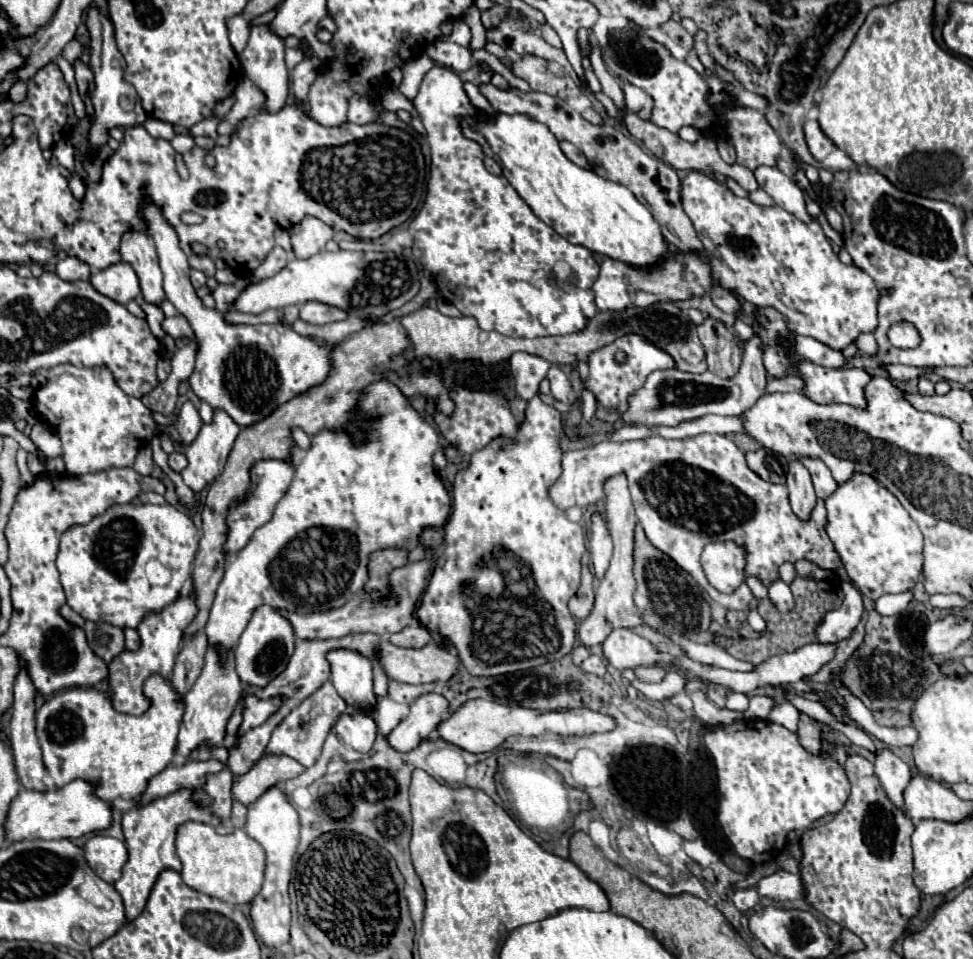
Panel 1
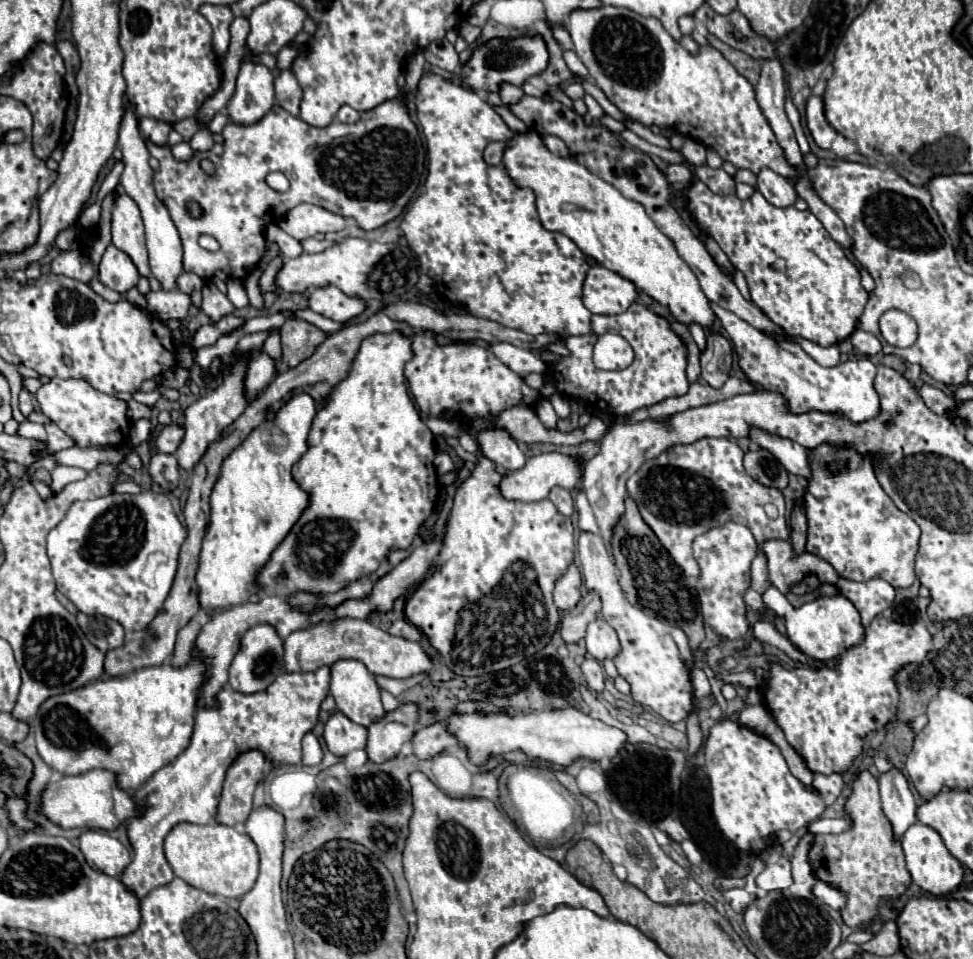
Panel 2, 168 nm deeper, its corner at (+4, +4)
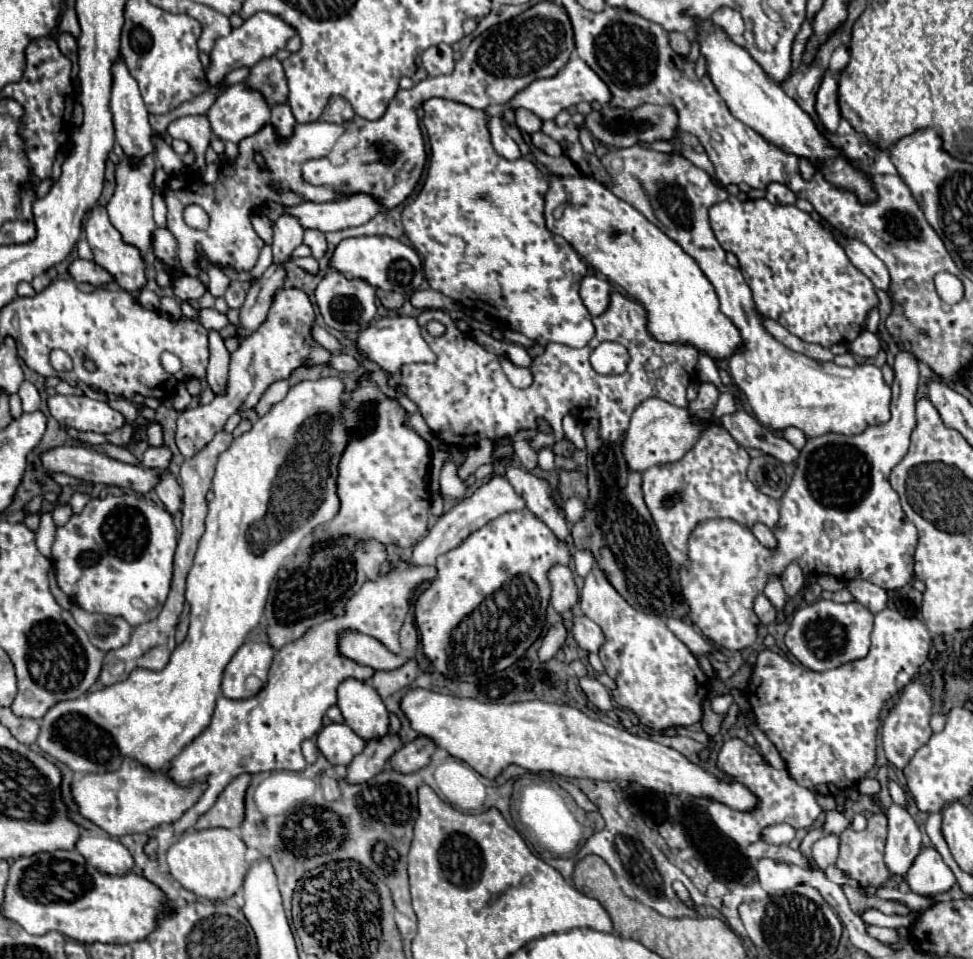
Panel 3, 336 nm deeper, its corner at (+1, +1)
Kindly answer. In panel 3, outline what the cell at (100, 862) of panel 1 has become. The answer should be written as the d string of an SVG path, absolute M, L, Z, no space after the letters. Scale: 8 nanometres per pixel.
M85 833L79 837L75 849L105 875L125 875L133 869L131 853L117 839Z

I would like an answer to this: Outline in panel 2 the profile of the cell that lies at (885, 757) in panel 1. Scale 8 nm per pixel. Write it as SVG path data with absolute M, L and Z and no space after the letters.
M892 768L890 772L878 778L880 782L880 796L882 796L882 810L892 824L892 832L896 840L902 840L904 832L918 820L916 818L916 804L910 792L908 780Z

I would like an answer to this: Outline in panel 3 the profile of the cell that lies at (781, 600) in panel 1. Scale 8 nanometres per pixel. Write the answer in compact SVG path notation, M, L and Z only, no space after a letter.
M819 599L817 603L807 605L793 615L791 627L785 633L785 645L807 669L827 671L847 661L865 657L871 643L871 631L873 615L867 609L859 607L859 603L835 603L829 599Z

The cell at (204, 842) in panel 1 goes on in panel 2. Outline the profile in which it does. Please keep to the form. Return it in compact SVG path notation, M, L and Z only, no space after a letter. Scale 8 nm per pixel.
M182 822L174 826L164 840L164 854L174 874L186 884L224 898L244 896L258 876L258 850L252 838L218 822L204 826Z

